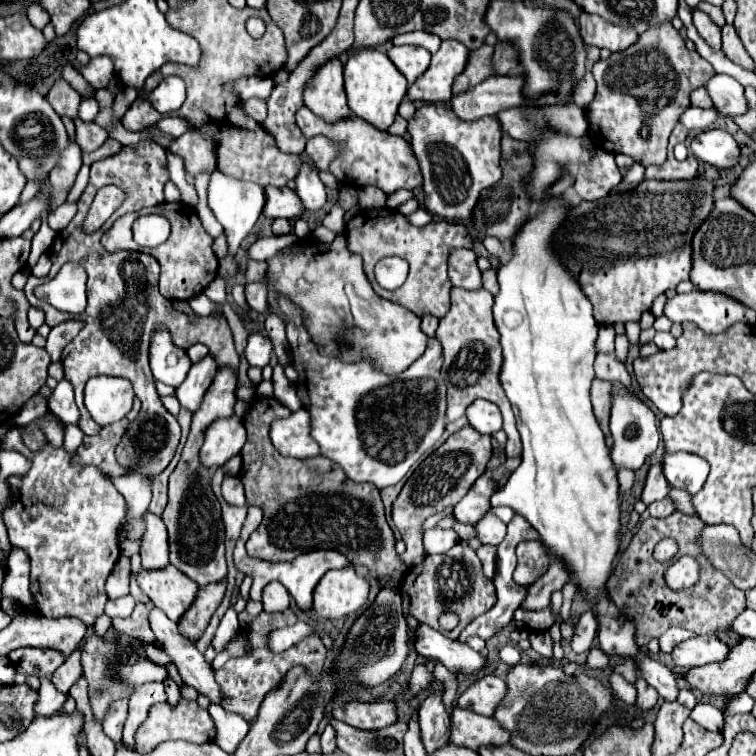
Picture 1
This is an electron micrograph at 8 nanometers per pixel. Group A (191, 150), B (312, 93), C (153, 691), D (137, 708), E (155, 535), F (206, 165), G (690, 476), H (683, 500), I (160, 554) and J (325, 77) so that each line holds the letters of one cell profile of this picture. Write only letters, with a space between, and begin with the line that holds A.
A F
B J
C D
E I
G
H

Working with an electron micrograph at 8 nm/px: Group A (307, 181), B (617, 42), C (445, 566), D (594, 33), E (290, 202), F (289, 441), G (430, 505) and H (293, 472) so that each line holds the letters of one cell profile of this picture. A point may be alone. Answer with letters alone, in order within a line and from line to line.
A
B D
C
E
F
G
H

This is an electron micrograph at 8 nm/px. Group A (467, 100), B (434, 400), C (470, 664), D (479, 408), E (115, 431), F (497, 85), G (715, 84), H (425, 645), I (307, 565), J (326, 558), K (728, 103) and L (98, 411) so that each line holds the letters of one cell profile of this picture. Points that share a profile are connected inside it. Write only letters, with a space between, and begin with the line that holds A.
A F
B
C H
D
E
G K
I J
L

